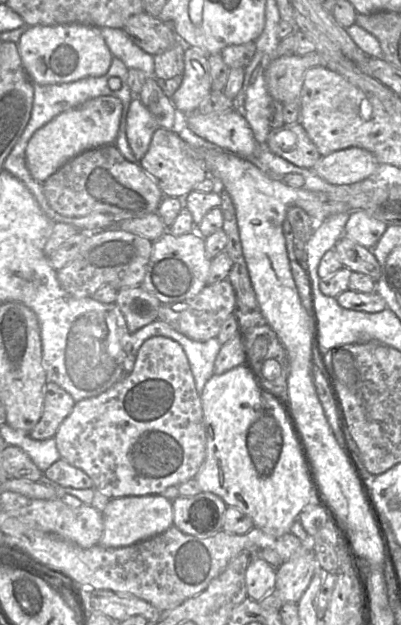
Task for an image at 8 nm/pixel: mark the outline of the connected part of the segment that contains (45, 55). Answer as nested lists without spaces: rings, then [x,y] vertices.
[[[78,23],[30,26],[16,43],[22,65],[34,84],[59,84],[107,74],[113,54],[101,29]]]

